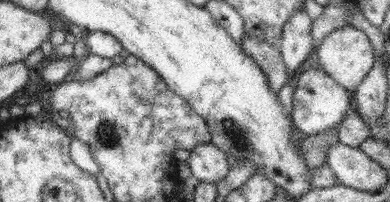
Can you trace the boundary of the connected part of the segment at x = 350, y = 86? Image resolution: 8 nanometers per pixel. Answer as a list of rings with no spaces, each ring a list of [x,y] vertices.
[[[349,25],[331,30],[315,47],[319,68],[347,92],[353,93],[373,65],[374,48],[367,36]]]

